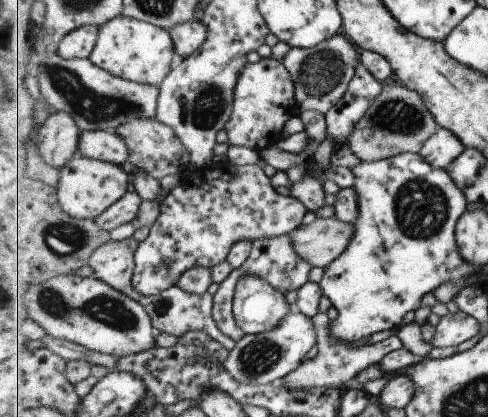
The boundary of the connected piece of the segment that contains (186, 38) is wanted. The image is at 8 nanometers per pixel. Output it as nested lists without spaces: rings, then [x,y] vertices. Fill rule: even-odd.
[[[187,21],[177,28],[169,29],[173,45],[176,47],[177,62],[188,58],[197,51],[208,36],[207,26],[201,21]]]

